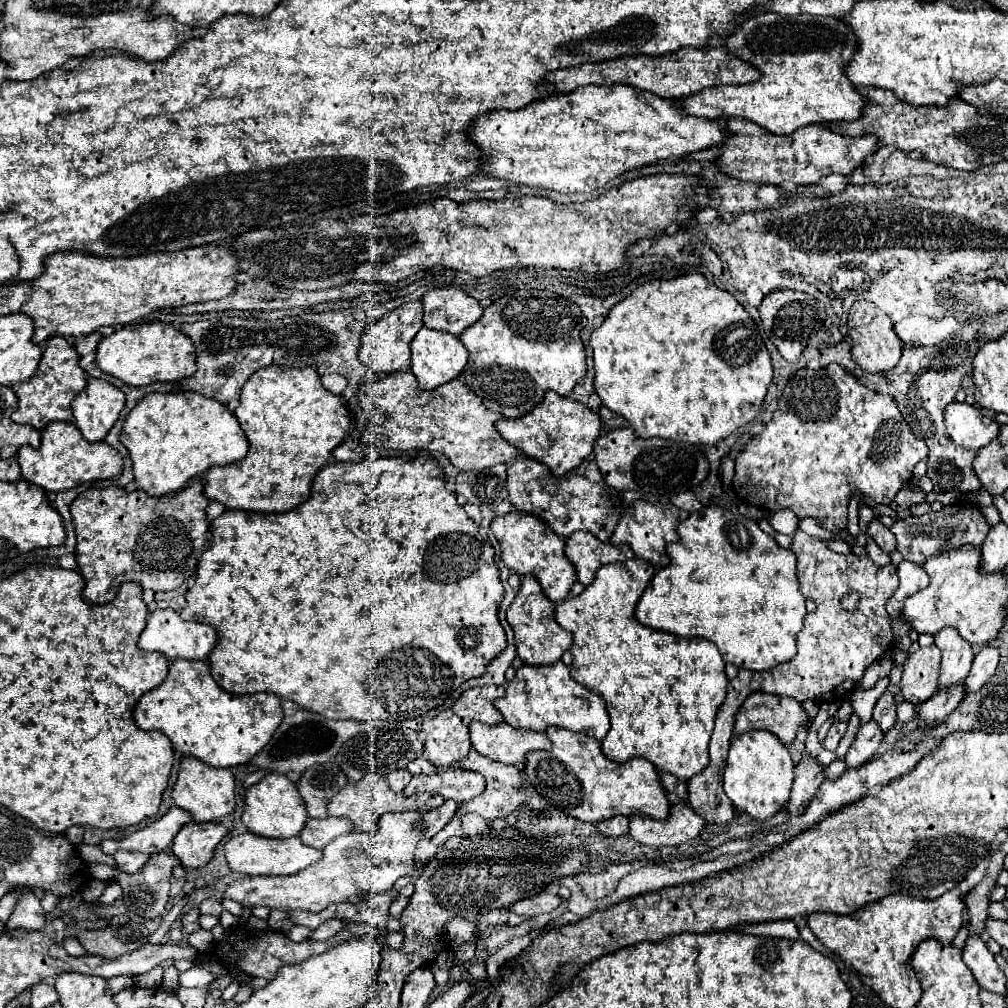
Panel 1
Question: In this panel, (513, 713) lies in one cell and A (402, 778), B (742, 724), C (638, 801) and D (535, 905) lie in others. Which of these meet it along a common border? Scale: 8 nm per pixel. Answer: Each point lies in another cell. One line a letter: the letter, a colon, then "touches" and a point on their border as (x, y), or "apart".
A: apart
B: apart
C: touches (573, 730)
D: apart

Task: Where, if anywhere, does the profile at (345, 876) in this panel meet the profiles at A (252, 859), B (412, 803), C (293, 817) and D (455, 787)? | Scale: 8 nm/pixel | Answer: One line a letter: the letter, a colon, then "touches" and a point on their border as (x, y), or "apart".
A: touches (310, 865)
B: touches (407, 810)
C: apart
D: touches (440, 794)

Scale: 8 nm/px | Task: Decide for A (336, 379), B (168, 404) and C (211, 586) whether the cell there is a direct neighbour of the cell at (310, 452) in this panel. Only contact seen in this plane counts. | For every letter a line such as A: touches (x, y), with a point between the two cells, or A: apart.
A: touches (326, 388)
B: touches (247, 448)
C: touches (287, 510)

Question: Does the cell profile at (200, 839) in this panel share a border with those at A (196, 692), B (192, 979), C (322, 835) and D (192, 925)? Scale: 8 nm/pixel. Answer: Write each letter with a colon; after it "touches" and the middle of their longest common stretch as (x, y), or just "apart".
A: apart
B: apart
C: apart
D: apart

